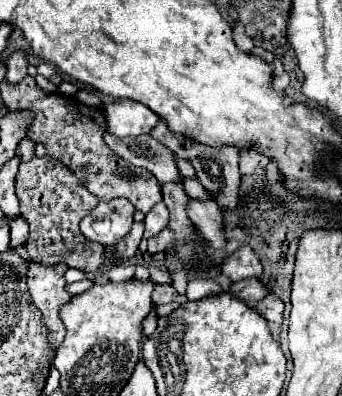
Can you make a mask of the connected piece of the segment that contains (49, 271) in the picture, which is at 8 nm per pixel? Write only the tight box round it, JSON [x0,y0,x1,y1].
[27,262,71,350]

